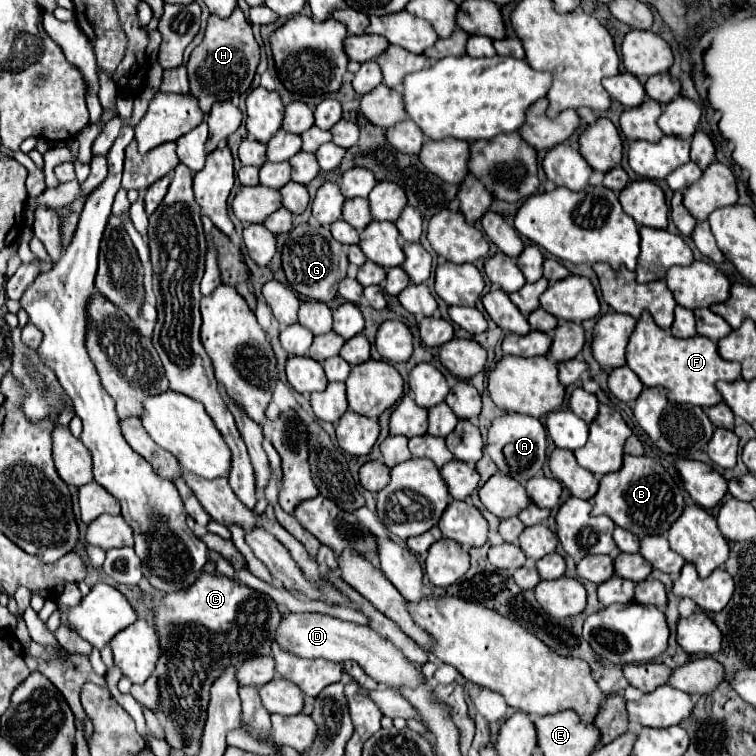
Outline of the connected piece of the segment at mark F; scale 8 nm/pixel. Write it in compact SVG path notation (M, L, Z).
M647 311L641 313L637 327L629 339L627 365L645 387L665 387L669 389L671 401L695 403L705 409L723 401L715 387L717 381L735 381L741 377L741 365L721 359L717 345L711 339L701 335L677 339L669 331L657 327Z

